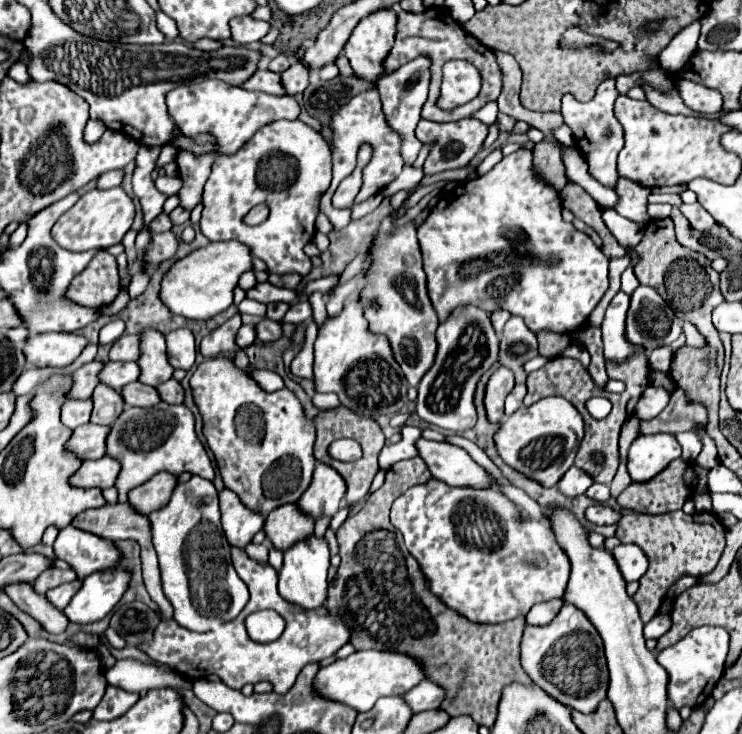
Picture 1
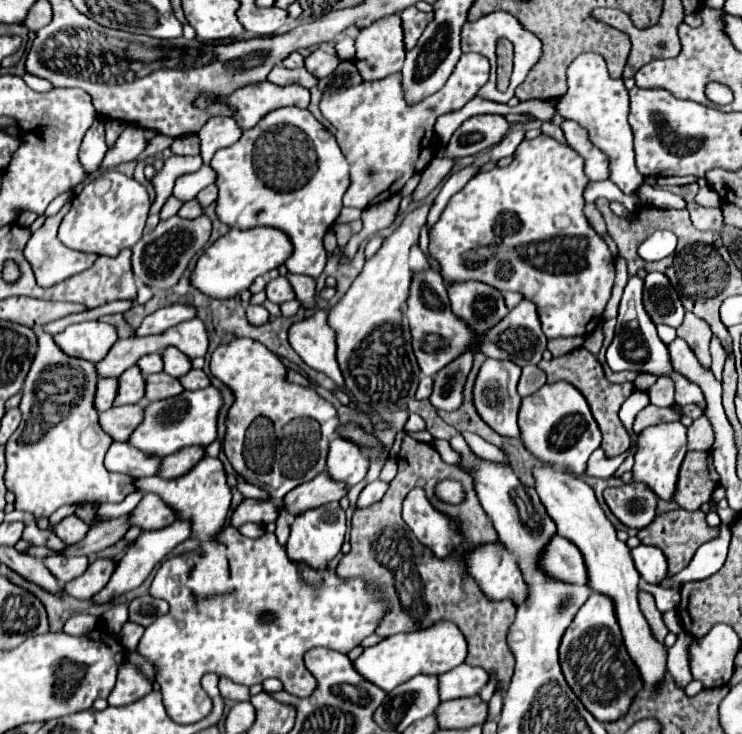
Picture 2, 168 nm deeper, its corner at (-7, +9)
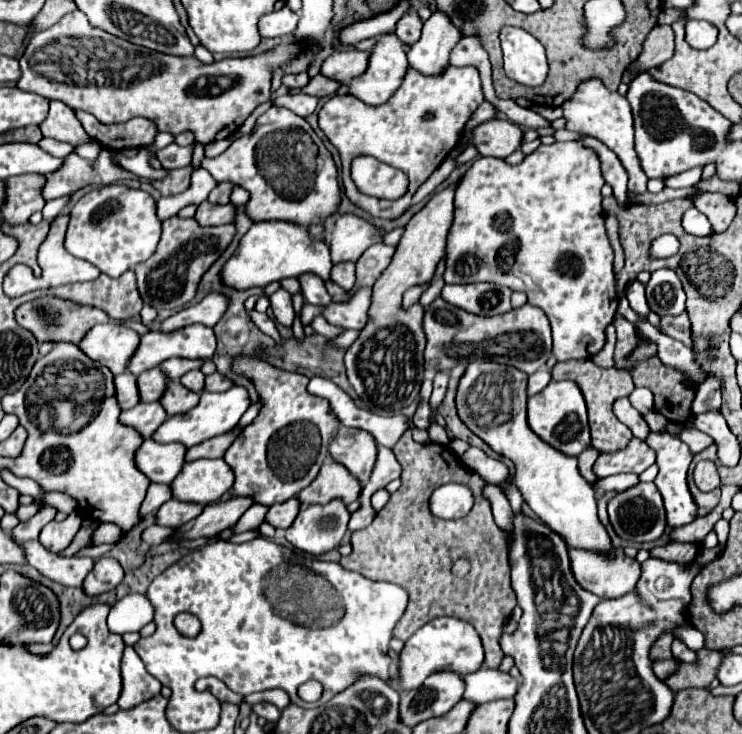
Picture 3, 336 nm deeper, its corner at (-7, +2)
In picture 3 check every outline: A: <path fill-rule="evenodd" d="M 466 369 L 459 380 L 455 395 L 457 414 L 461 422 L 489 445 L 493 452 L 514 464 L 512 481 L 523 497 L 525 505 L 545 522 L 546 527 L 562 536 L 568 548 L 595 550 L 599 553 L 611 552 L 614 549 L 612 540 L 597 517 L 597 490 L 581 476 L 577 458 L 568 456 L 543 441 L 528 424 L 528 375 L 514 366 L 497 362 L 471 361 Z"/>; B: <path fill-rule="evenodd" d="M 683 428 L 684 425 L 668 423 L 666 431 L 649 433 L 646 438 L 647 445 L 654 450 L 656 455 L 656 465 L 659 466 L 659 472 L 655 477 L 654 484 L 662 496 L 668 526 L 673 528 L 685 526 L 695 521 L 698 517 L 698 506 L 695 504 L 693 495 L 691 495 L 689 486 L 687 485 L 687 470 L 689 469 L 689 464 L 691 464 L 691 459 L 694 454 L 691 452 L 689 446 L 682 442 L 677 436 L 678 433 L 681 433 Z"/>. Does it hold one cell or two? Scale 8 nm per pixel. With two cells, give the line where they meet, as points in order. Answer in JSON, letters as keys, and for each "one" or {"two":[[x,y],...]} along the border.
{"A":"one","B":"one"}

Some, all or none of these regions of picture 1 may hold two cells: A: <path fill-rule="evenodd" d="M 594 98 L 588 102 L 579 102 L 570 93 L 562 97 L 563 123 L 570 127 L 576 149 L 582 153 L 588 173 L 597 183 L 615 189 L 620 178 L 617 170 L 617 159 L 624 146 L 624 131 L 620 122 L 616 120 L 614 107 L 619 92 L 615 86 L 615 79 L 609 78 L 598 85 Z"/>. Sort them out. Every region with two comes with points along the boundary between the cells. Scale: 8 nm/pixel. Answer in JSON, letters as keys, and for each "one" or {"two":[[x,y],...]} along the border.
{"A":"one"}

